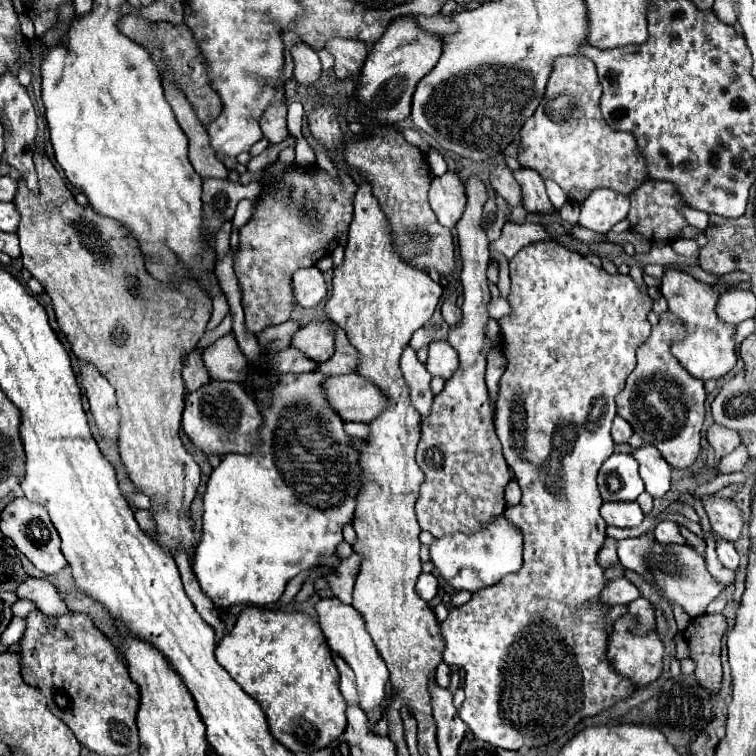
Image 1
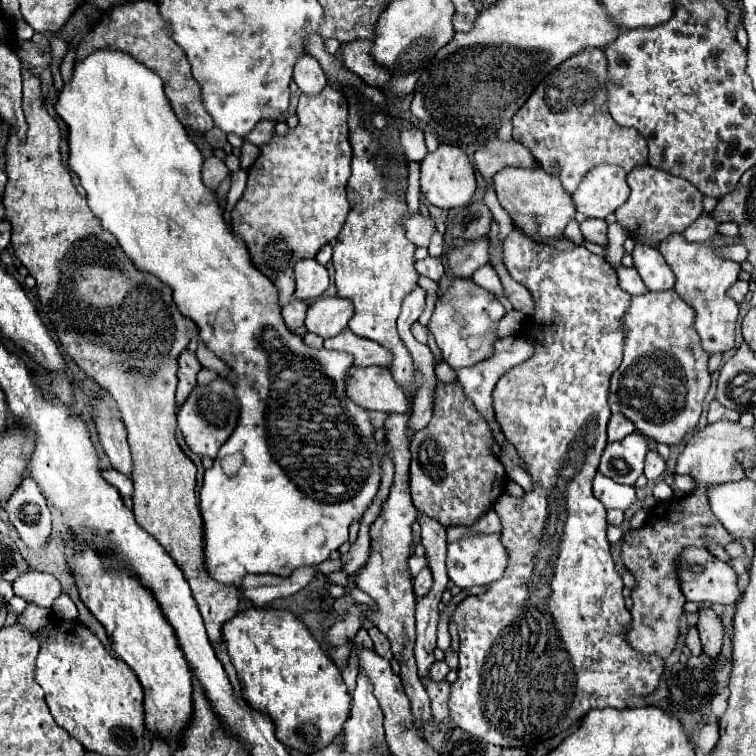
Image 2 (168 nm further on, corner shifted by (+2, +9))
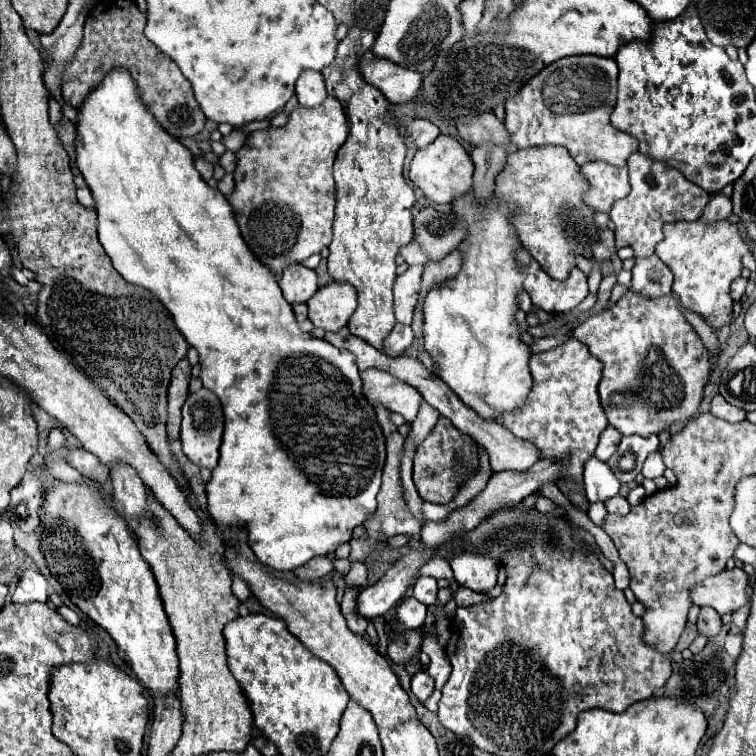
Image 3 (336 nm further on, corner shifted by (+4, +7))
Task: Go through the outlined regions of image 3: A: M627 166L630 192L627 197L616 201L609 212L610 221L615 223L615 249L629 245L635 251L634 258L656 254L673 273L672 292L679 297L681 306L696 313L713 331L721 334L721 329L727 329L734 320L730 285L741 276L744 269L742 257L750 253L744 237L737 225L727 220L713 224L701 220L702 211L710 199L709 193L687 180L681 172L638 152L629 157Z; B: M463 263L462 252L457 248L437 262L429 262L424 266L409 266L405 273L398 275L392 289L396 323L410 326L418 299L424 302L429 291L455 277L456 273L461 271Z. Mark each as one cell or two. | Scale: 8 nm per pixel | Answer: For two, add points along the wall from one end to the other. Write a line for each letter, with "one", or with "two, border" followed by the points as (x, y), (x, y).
A: two, border (699, 218), (668, 222), (662, 228), (663, 237), (655, 245), (654, 253)
B: two, border (424, 266), (420, 276), (418, 298)

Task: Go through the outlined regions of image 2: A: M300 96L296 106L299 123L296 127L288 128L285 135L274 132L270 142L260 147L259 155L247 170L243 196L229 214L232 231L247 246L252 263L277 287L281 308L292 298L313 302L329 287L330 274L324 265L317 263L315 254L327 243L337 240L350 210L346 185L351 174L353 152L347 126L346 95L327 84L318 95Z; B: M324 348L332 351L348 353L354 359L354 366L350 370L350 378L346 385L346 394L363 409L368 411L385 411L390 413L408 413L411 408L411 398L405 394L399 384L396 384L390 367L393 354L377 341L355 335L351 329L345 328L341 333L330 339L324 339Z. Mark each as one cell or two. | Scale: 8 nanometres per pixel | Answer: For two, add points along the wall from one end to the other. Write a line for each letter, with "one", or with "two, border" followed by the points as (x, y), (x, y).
A: two, border (314, 258), (303, 258), (293, 266), (291, 275), (294, 282), (294, 297)
B: two, border (354, 366), (378, 365), (389, 368)

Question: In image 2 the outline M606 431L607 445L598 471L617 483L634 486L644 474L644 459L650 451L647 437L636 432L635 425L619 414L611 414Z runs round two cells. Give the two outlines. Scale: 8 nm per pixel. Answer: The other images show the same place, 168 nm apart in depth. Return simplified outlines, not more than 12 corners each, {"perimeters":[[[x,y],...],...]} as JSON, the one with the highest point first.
{"perimeters":[[[611,414],[607,444],[627,438],[636,428],[627,417]],[[647,437],[606,445],[598,471],[634,486],[644,474]]]}

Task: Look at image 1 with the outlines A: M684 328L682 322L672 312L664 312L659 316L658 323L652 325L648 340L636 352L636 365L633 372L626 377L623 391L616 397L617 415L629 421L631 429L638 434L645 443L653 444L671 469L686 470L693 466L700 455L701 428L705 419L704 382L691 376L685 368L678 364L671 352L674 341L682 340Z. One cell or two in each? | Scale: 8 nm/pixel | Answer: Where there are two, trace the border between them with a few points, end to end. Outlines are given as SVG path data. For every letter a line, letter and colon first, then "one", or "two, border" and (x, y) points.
A: one

